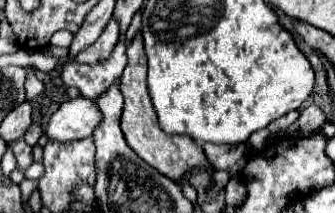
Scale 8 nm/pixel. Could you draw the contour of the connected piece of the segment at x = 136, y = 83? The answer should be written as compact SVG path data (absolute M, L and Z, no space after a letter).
M137 31L137 35L127 43L127 67L121 75L121 83L119 89L125 97L125 107L123 107L123 115L121 115L121 131L129 143L129 147L151 167L155 167L159 173L167 175L173 181L179 181L181 175L193 167L209 167L207 157L201 149L201 145L197 145L193 139L187 139L187 135L167 135L159 123L157 123L157 115L145 85L145 77L147 77L147 57L143 51L143 35L141 31Z

